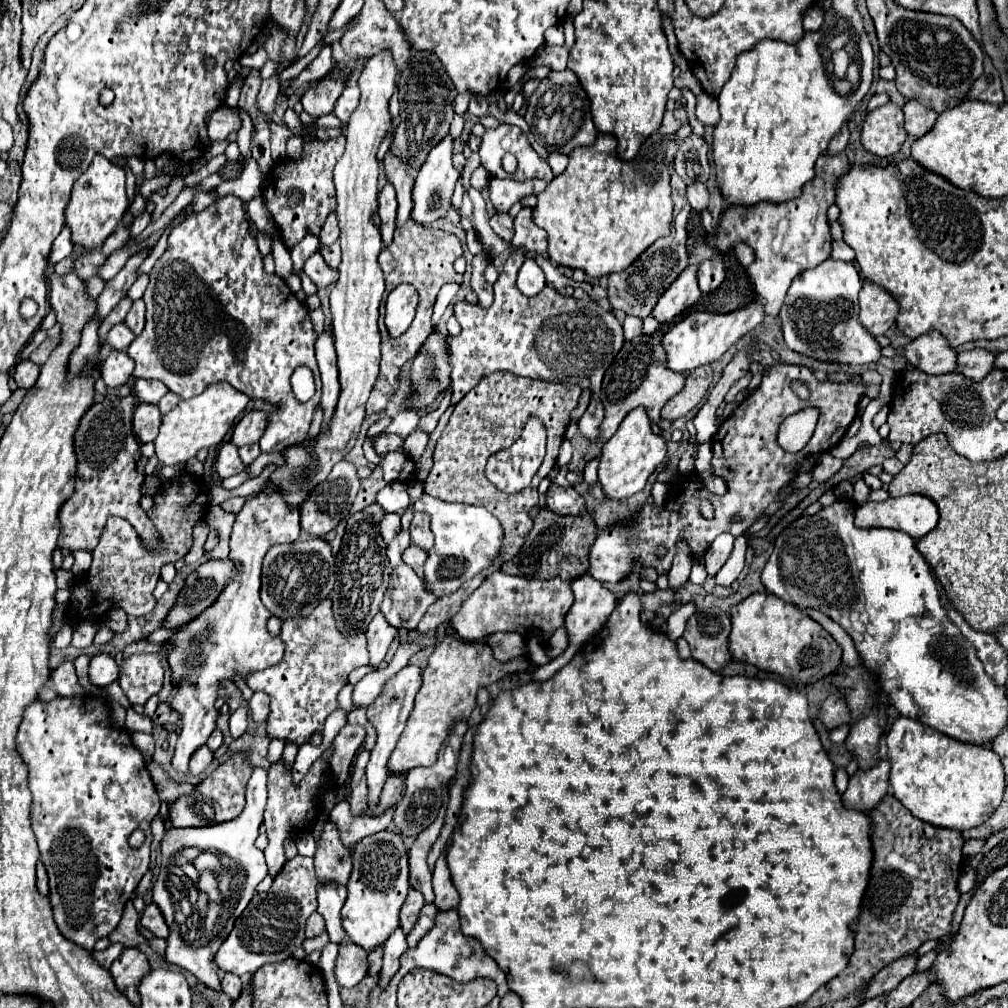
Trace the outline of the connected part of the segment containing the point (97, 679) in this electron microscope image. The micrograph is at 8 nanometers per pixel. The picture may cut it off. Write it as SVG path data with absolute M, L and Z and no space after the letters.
M100 653L90 661L90 683L96 687L108 687L118 679L118 665L114 657Z

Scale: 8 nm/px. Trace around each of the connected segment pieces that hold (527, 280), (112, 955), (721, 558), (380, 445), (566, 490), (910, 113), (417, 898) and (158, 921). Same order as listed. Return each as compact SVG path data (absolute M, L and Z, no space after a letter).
M526 259L524 261L524 265L518 271L516 285L526 297L534 297L534 295L538 295L544 289L544 285L546 285L544 271L534 263L534 259Z
M114 943L114 945L110 945L108 949L104 949L104 951L94 951L92 953L92 957L108 971L110 969L110 965L120 957L120 953L122 953L122 949L124 949L124 945L120 945L120 943Z
M722 533L722 535L718 535L718 539L712 541L710 551L706 553L708 575L716 575L720 571L720 567L726 563L726 559L732 551L732 543L734 543L734 537L730 533Z
M384 433L374 439L374 449L378 451L378 455L386 455L390 451L400 451L402 447L404 447L404 439L394 433Z
M550 485L548 489L548 509L556 515L586 515L586 501L584 497L572 489L572 487L558 487L558 485Z
M910 99L904 105L904 117L906 117L904 127L906 127L908 135L922 137L934 127L934 123L938 119L938 113L934 109L930 109L930 107L924 107L920 101Z
M410 889L404 905L402 905L402 911L400 911L400 925L406 933L410 933L410 927L414 927L416 919L418 919L418 913L420 909L424 907L424 897L420 891L416 889Z
M148 903L148 905L146 905L140 923L142 923L146 929L150 929L156 937L168 937L168 925L166 925L166 921L164 921L162 911L156 907L156 903Z

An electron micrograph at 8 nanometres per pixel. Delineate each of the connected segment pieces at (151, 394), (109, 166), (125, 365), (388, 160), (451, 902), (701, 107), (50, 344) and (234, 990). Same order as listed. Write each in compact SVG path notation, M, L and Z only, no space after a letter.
M138 379L134 385L134 391L138 401L158 403L168 393L168 387L158 379Z
M96 155L86 175L82 175L74 183L74 191L70 197L70 207L66 209L66 225L72 229L72 243L82 245L86 249L100 247L108 235L116 229L128 209L128 195L126 195L126 175L124 169L114 165L102 155Z
M110 351L100 365L100 375L108 387L124 385L134 371L134 361L124 351Z
M386 153L386 157L384 157L384 169L386 169L388 181L396 187L396 195L398 195L396 225L402 227L402 225L406 225L406 221L412 219L414 171L410 171L410 167L406 167L406 163L402 163L398 157L394 157L390 153Z
M446 851L438 857L436 867L434 867L434 893L436 893L434 903L436 903L436 907L438 907L440 911L454 909L454 907L458 907L458 903L460 903L460 895L458 895L458 891L454 889L454 883L452 883L450 871L448 871Z
M702 93L698 97L698 105L696 105L696 117L702 125L716 125L720 121L720 111L718 111L718 101L716 97Z
M46 337L46 341L30 355L30 361L34 361L36 365L44 365L44 361L48 359L48 355L52 353L52 349L58 345L58 337L56 339L50 339L50 337Z
M226 973L224 979L222 979L222 991L224 991L232 1001L236 1001L236 999L240 997L240 993L242 993L242 981L240 981L240 977L234 975L234 973Z

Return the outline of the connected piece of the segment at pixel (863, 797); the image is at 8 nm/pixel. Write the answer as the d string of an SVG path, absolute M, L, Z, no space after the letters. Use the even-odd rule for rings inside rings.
M880 759L870 769L858 769L848 783L848 789L844 791L844 805L856 811L872 811L882 795L888 791L888 773L890 773L890 761Z

